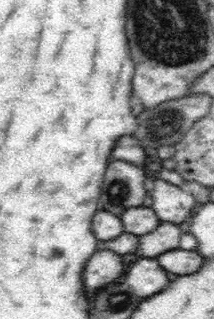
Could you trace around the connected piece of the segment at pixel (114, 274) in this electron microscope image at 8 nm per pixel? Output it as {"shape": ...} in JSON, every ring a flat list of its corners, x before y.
{"shape":[[98,249,83,268,83,286,86,290,101,289,101,286,115,282,123,272,125,266,120,254,109,249]]}

